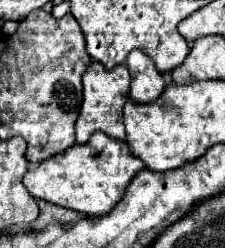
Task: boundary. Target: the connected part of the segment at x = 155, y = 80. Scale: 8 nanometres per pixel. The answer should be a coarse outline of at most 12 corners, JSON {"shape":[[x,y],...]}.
{"shape":[[142,51],[126,59],[130,97],[148,103],[164,91],[164,75]]}

